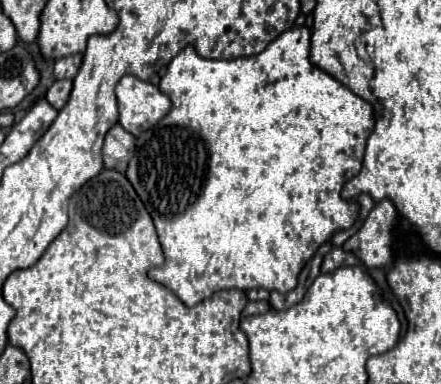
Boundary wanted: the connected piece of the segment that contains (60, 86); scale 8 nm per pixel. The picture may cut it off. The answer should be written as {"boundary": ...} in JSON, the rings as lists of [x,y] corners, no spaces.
{"boundary":[[[56,80],[52,86],[50,86],[50,90],[48,90],[48,94],[46,94],[46,100],[56,108],[56,110],[60,110],[66,102],[68,102],[68,96],[70,96],[70,92],[72,92],[72,80]]]}

